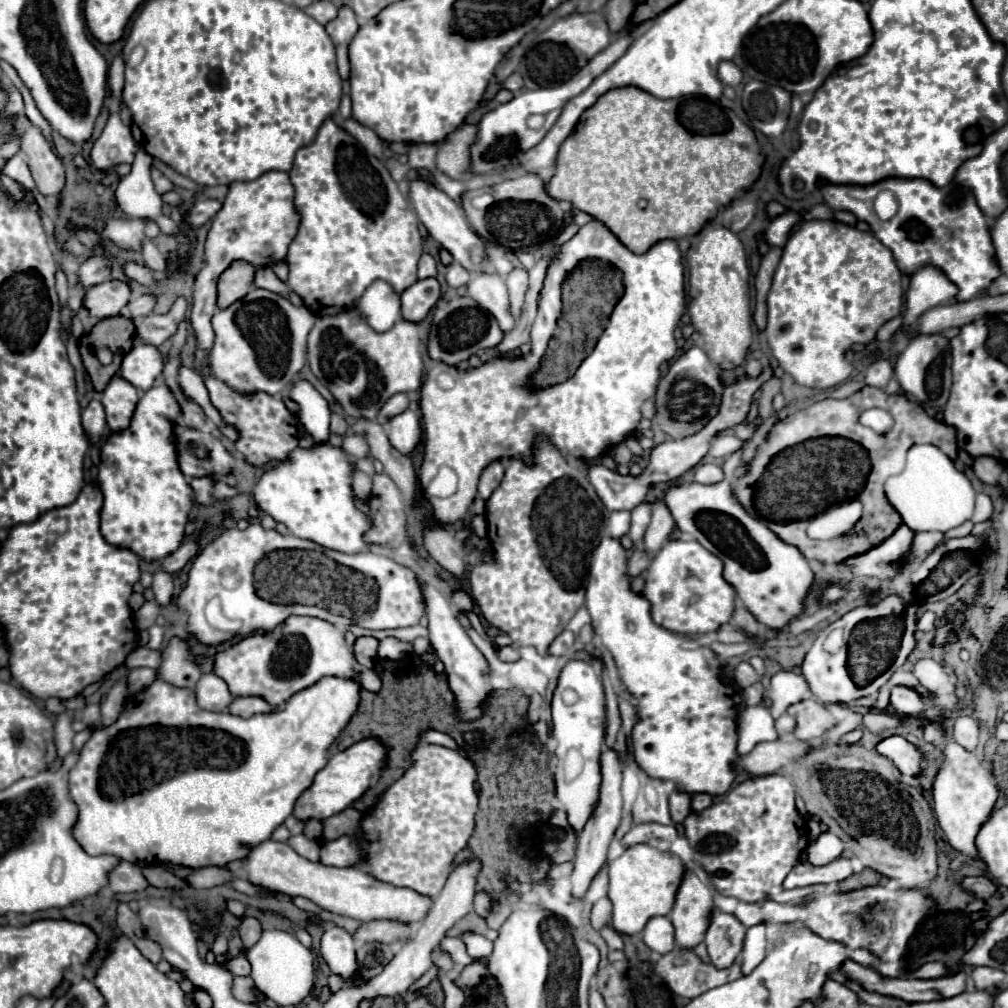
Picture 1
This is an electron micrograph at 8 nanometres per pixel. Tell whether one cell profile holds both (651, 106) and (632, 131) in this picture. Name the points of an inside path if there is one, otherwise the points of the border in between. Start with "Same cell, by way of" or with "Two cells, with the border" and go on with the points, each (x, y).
Same cell, by way of (644, 121)

